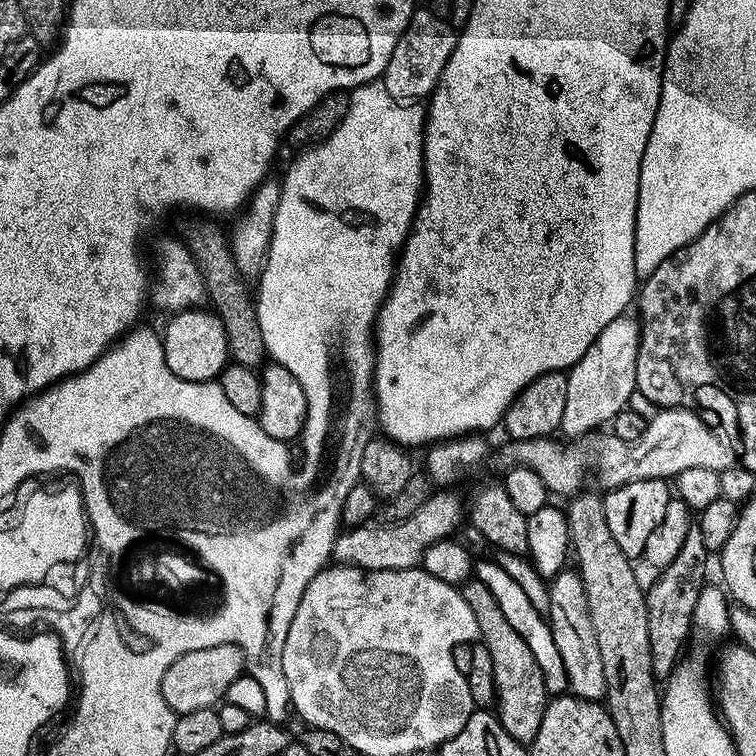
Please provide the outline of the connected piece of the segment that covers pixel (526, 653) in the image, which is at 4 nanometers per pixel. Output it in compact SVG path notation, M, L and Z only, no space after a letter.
M479 578L469 579L464 582L461 592L466 604L474 613L475 622L478 623L479 641L490 650L494 663L497 720L515 741L530 746L542 726L542 716L548 701L541 667L538 666L537 659L534 658L530 646L526 645L525 639L507 621L497 599L485 583Z

